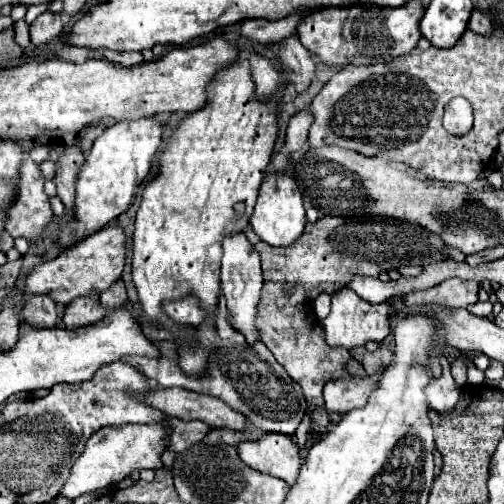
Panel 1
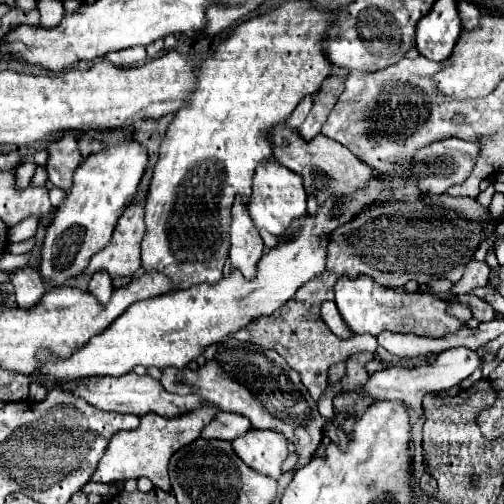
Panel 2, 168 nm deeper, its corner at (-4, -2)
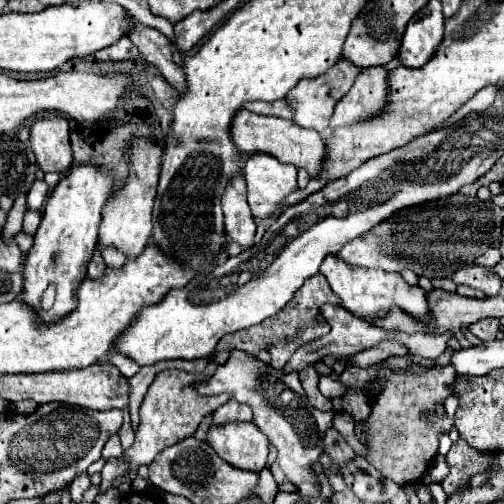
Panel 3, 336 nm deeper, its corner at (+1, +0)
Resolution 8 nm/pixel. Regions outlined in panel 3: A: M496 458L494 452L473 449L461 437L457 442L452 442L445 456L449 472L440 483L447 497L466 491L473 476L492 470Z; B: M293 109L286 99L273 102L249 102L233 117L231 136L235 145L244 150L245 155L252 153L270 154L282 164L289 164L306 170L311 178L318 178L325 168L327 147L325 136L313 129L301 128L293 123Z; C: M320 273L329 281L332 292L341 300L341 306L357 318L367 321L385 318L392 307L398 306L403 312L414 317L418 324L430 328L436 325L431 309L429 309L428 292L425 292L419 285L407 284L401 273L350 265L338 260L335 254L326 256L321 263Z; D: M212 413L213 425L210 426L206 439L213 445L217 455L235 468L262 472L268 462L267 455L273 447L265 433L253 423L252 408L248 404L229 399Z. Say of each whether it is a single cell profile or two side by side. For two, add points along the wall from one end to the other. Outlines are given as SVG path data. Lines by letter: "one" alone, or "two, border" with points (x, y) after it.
A: one
B: two, border (244, 108), (254, 113), (272, 115), (292, 121)
C: one
D: two, border (251, 421), (230, 421), (213, 425)

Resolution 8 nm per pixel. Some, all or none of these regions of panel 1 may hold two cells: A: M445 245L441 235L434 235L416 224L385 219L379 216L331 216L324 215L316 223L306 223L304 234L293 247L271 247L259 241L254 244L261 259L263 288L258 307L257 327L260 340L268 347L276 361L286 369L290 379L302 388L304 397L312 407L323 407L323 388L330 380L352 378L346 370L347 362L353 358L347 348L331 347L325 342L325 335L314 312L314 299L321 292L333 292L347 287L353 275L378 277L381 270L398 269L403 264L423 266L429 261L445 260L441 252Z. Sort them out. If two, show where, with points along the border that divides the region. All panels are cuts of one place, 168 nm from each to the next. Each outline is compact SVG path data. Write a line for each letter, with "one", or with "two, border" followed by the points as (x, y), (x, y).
A: one

